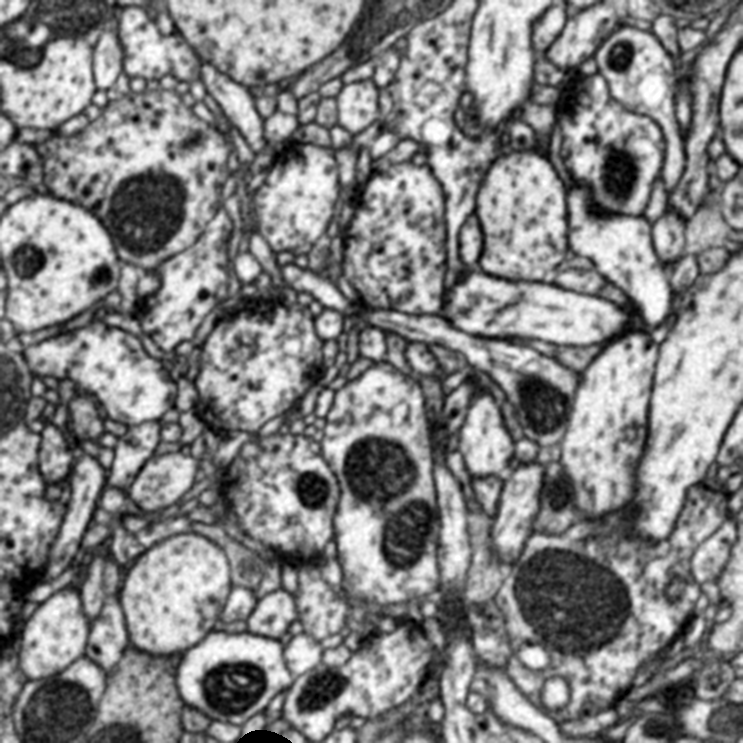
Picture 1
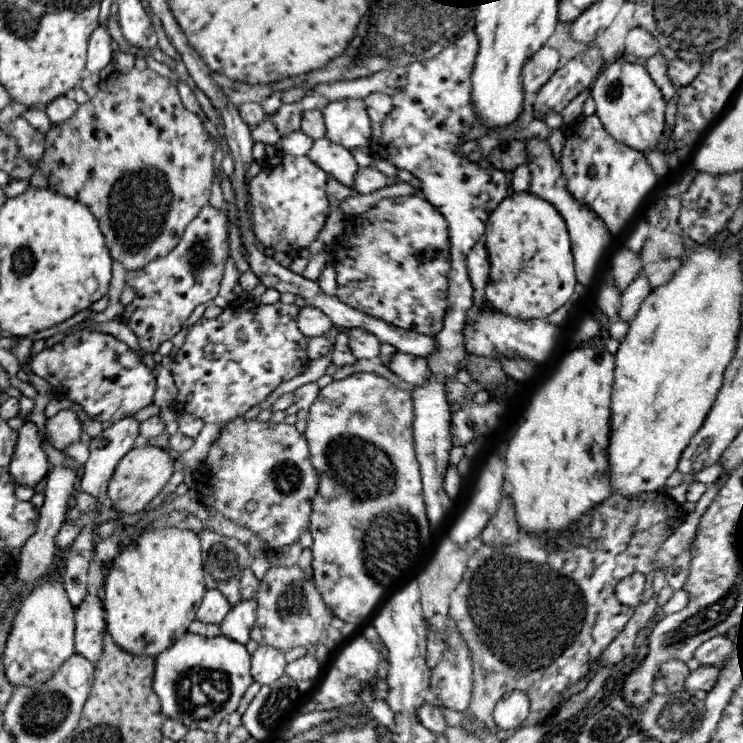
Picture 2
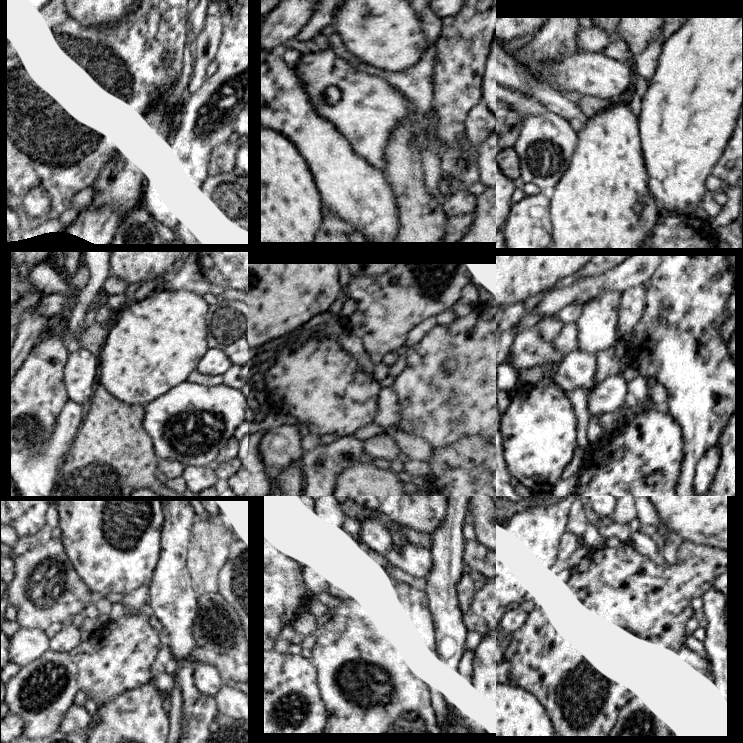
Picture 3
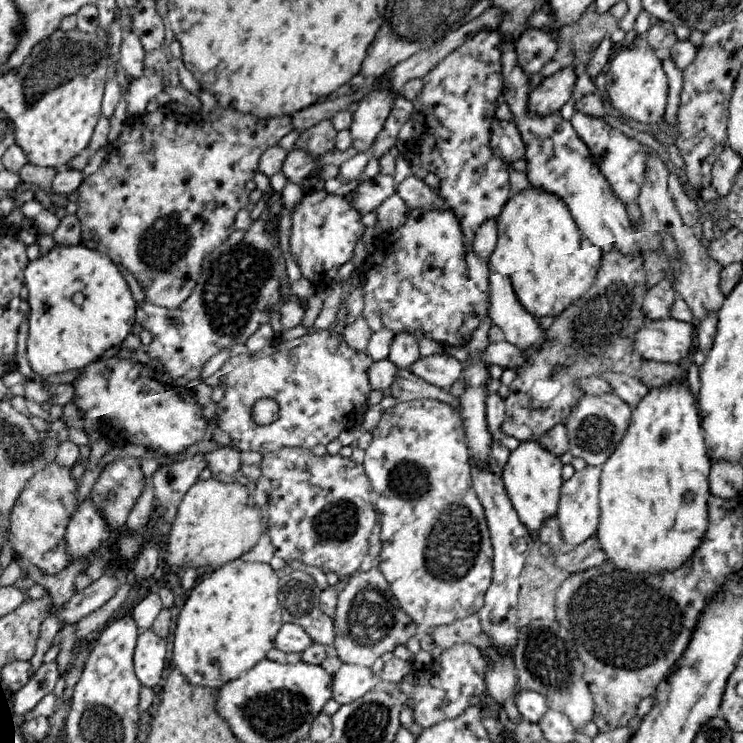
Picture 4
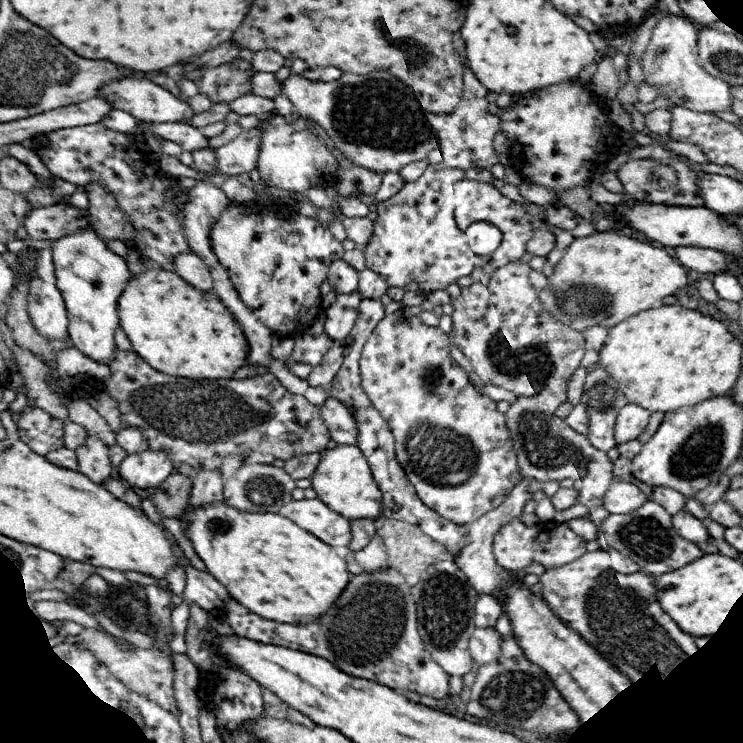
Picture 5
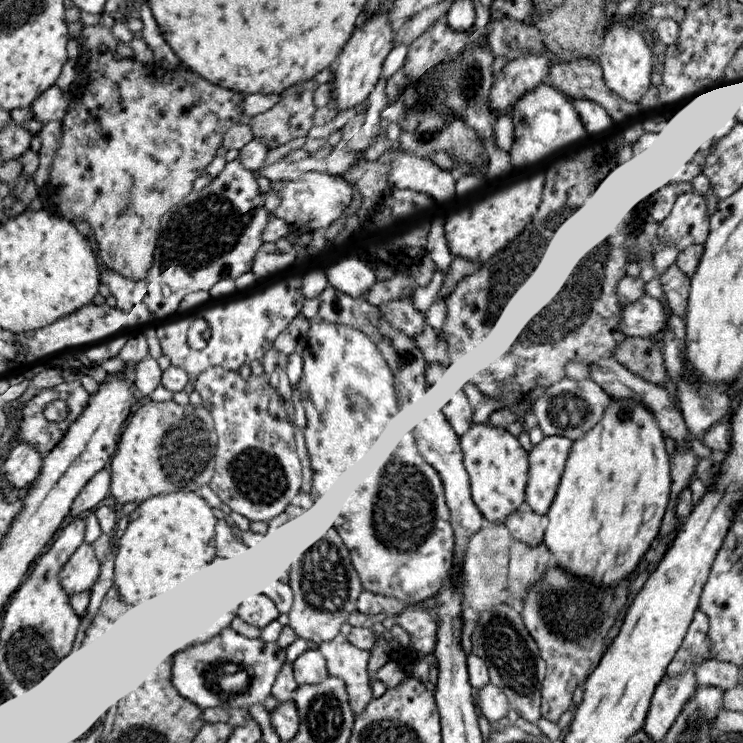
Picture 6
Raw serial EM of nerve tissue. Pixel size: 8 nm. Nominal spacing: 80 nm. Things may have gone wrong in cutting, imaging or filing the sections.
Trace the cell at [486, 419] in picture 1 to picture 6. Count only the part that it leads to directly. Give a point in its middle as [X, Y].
[497, 464]

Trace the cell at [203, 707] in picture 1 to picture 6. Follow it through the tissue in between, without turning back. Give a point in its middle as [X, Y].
[232, 671]

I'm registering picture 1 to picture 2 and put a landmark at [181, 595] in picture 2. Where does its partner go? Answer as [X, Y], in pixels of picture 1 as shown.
[204, 596]

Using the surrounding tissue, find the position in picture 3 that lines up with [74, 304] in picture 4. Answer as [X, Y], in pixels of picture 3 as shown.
[277, 277]

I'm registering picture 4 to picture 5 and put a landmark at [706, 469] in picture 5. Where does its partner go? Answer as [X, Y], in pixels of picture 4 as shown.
[272, 728]

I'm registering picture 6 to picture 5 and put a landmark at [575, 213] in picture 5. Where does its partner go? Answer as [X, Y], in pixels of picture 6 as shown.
[136, 384]

